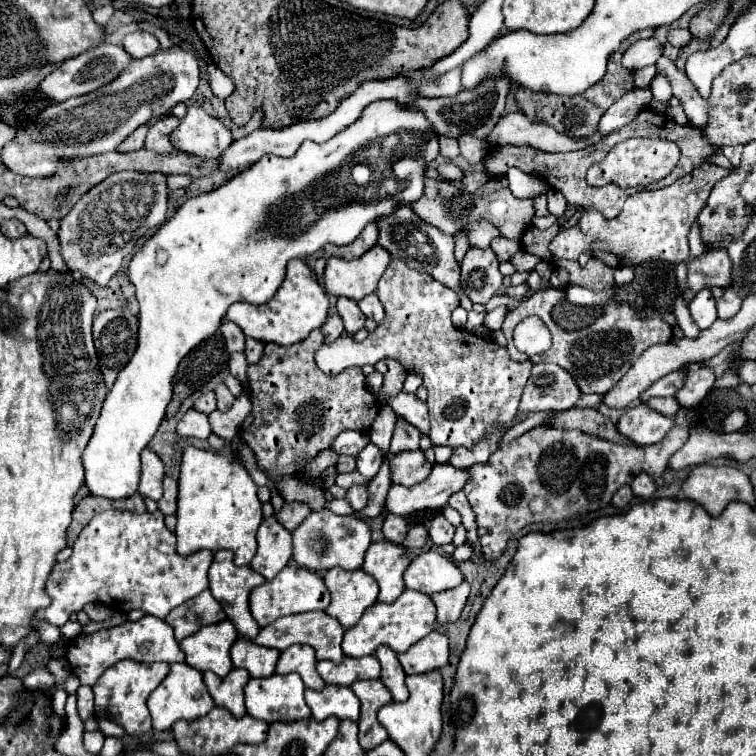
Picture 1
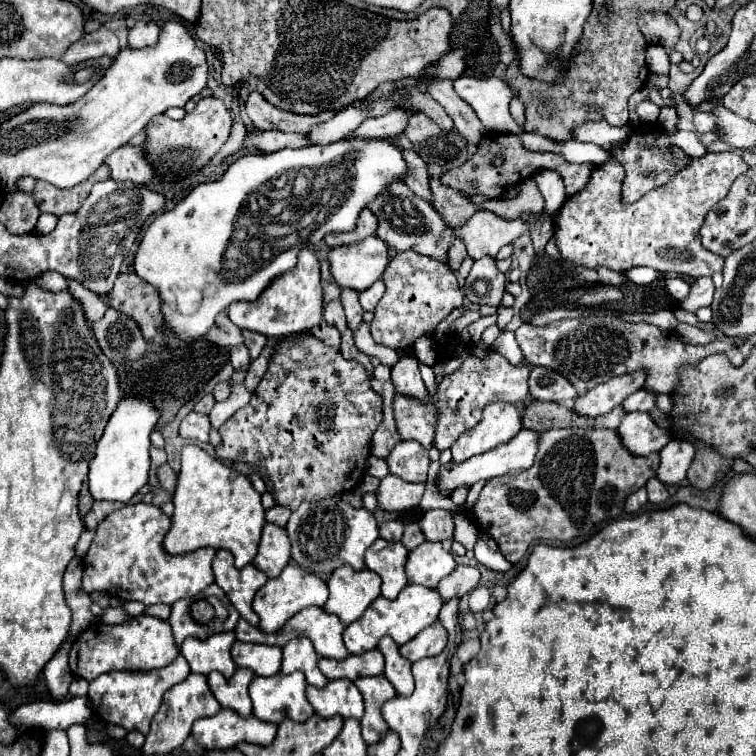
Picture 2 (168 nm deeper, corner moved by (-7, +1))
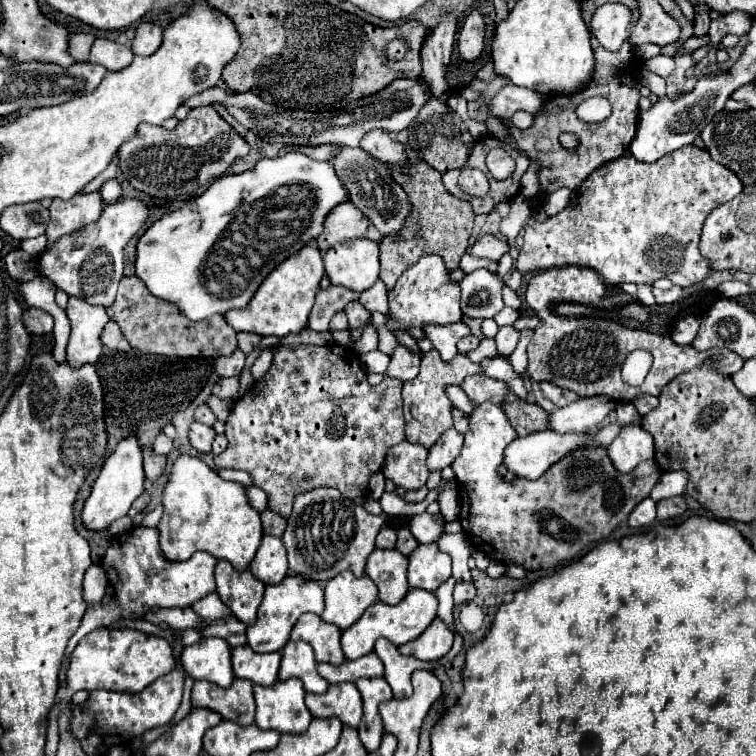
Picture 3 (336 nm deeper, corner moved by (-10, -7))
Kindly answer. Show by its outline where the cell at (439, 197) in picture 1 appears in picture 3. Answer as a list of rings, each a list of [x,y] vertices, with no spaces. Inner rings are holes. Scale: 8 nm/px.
[[[370,131],[366,137],[360,141],[360,147],[370,153],[374,159],[382,161],[384,165],[390,167],[406,167],[408,165],[408,155],[402,143],[392,139],[386,131]]]

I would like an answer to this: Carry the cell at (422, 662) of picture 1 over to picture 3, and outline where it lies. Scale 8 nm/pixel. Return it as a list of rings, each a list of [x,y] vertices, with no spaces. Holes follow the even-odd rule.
[[[436,619],[434,623],[430,623],[426,633],[422,633],[422,637],[402,645],[400,653],[406,657],[412,655],[420,661],[436,661],[444,657],[450,651],[450,647],[452,647],[452,631],[440,619]]]

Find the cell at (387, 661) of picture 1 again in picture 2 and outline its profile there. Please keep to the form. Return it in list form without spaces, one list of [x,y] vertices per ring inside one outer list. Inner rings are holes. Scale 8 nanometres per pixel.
[[[381,637],[377,649],[385,657],[385,677],[395,687],[397,695],[411,695],[413,693],[413,675],[411,675],[411,661],[407,661],[399,653],[399,645],[391,637]]]

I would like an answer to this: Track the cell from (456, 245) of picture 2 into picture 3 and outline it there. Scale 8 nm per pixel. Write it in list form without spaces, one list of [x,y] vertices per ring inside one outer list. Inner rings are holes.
[[[424,161],[410,163],[410,169],[406,169],[406,173],[396,173],[396,169],[390,169],[390,173],[394,179],[398,179],[398,183],[408,193],[408,197],[414,205],[414,213],[412,213],[410,221],[406,223],[406,229],[402,231],[402,235],[380,239],[380,263],[382,263],[380,279],[386,283],[388,289],[392,289],[394,283],[398,281],[398,277],[406,269],[410,269],[410,265],[414,265],[418,261],[418,257],[422,257],[426,253],[440,255],[446,261],[446,267],[450,271],[460,269],[458,263],[469,245],[468,240],[474,226],[474,213],[472,213],[472,218],[466,219],[466,213],[471,212],[471,207],[466,201],[448,193],[446,187],[442,185],[440,173]]]

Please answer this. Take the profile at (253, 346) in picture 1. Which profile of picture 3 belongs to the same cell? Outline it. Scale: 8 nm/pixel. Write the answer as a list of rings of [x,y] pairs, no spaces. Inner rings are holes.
[[[238,333],[238,347],[240,347],[246,355],[250,355],[254,349],[258,349],[260,343],[262,343],[262,337],[258,337],[258,335]]]

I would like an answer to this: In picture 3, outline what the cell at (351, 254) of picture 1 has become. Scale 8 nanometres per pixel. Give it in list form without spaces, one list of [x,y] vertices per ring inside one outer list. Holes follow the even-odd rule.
[[[352,203],[338,205],[338,209],[334,209],[330,217],[326,217],[324,233],[322,237],[318,237],[318,249],[326,253],[336,243],[364,237],[366,231],[368,231],[368,219],[362,215],[360,209],[356,209]]]

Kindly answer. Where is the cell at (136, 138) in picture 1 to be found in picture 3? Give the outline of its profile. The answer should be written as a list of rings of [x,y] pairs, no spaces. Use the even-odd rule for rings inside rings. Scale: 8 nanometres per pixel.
[[[108,179],[108,181],[102,185],[100,195],[102,195],[102,201],[104,201],[104,203],[116,201],[116,199],[122,195],[122,185],[118,183],[118,179]]]

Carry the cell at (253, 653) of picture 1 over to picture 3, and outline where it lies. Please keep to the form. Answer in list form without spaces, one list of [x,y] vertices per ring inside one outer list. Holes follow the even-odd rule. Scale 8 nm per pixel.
[[[248,645],[232,649],[232,667],[234,675],[248,679],[258,685],[274,685],[278,679],[282,655],[274,653],[256,653]]]

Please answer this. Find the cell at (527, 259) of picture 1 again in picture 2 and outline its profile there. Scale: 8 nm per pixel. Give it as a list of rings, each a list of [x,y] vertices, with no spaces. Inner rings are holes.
[[[705,153],[703,157],[691,157],[685,169],[675,173],[665,185],[655,187],[653,191],[645,193],[637,203],[623,203],[621,201],[621,186],[625,177],[625,169],[619,161],[611,159],[605,165],[597,165],[589,177],[589,183],[583,191],[567,197],[561,211],[555,217],[555,245],[563,259],[587,267],[607,267],[613,271],[627,271],[631,267],[653,267],[661,273],[677,273],[677,275],[691,275],[691,277],[711,277],[713,273],[723,271],[723,257],[707,251],[701,245],[697,227],[701,227],[707,211],[721,201],[727,193],[731,183],[745,173],[749,167],[747,163],[735,153]]]

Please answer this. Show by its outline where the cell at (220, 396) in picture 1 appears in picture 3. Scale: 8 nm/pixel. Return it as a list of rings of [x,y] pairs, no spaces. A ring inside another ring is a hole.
[[[238,377],[222,379],[212,391],[212,395],[218,397],[218,399],[234,399],[236,393],[238,393]]]

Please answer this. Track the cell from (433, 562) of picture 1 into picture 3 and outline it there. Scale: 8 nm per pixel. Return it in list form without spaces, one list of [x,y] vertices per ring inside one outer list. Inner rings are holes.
[[[436,543],[418,545],[408,559],[408,583],[412,589],[426,589],[434,593],[452,573],[450,557],[442,553]]]

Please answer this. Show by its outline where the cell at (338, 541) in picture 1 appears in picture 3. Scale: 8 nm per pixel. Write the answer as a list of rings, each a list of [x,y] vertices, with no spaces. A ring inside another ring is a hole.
[[[312,489],[296,499],[286,533],[282,535],[290,571],[314,581],[330,581],[346,569],[362,577],[366,559],[376,549],[374,541],[380,529],[382,517],[370,515],[362,505],[342,497],[336,489]]]

